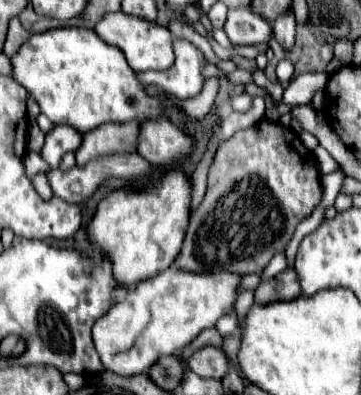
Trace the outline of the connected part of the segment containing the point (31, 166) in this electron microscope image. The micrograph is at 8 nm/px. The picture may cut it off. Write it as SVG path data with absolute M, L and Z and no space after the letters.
M27 149L23 163L25 165L25 173L32 179L34 175L39 172L45 172L50 170L48 164L42 159L38 153L33 153L34 151Z

